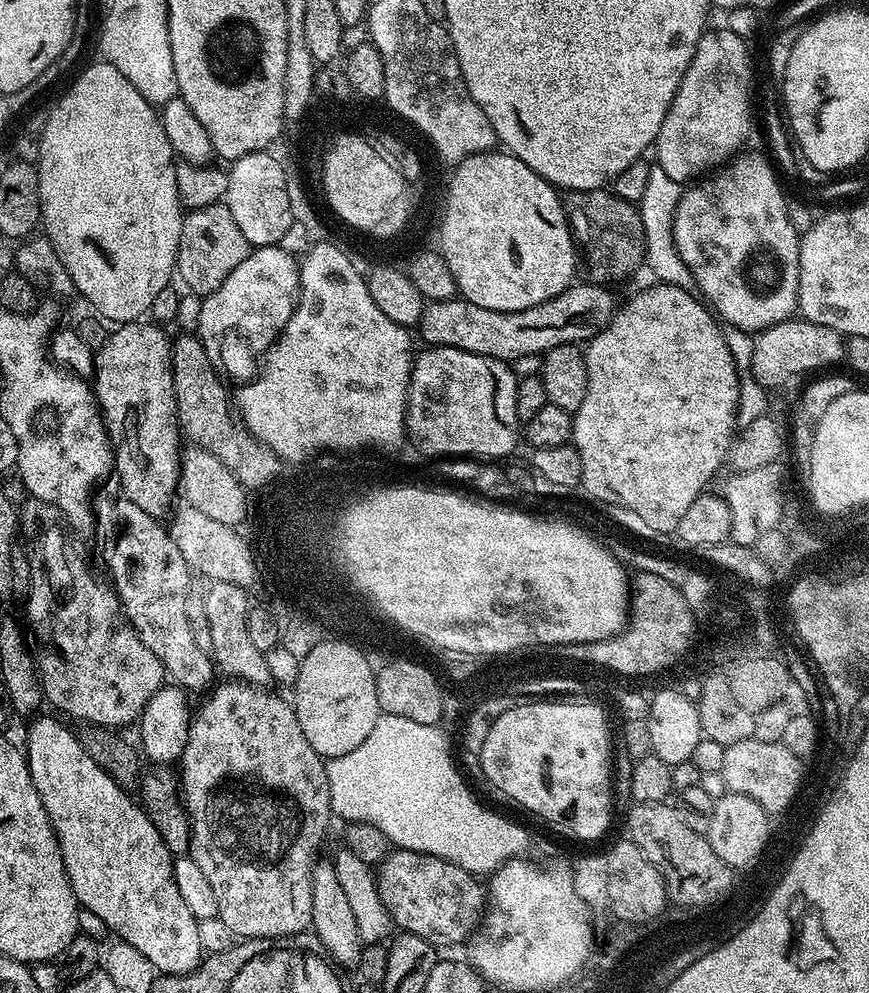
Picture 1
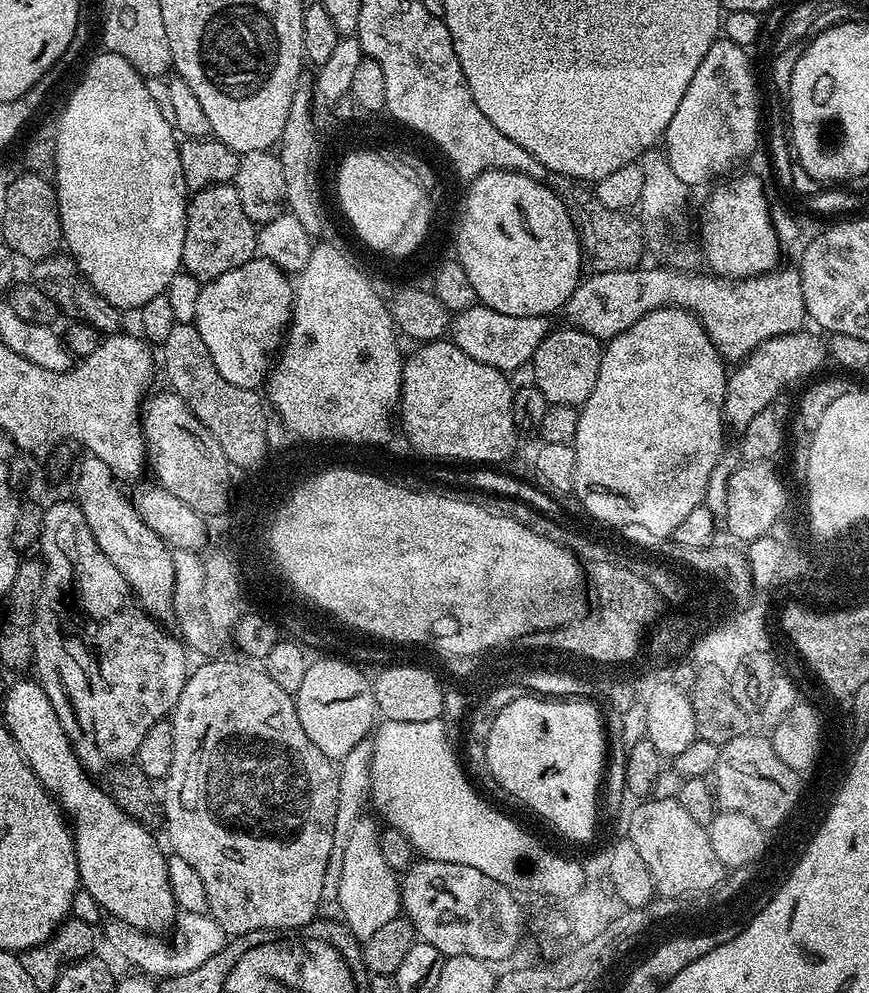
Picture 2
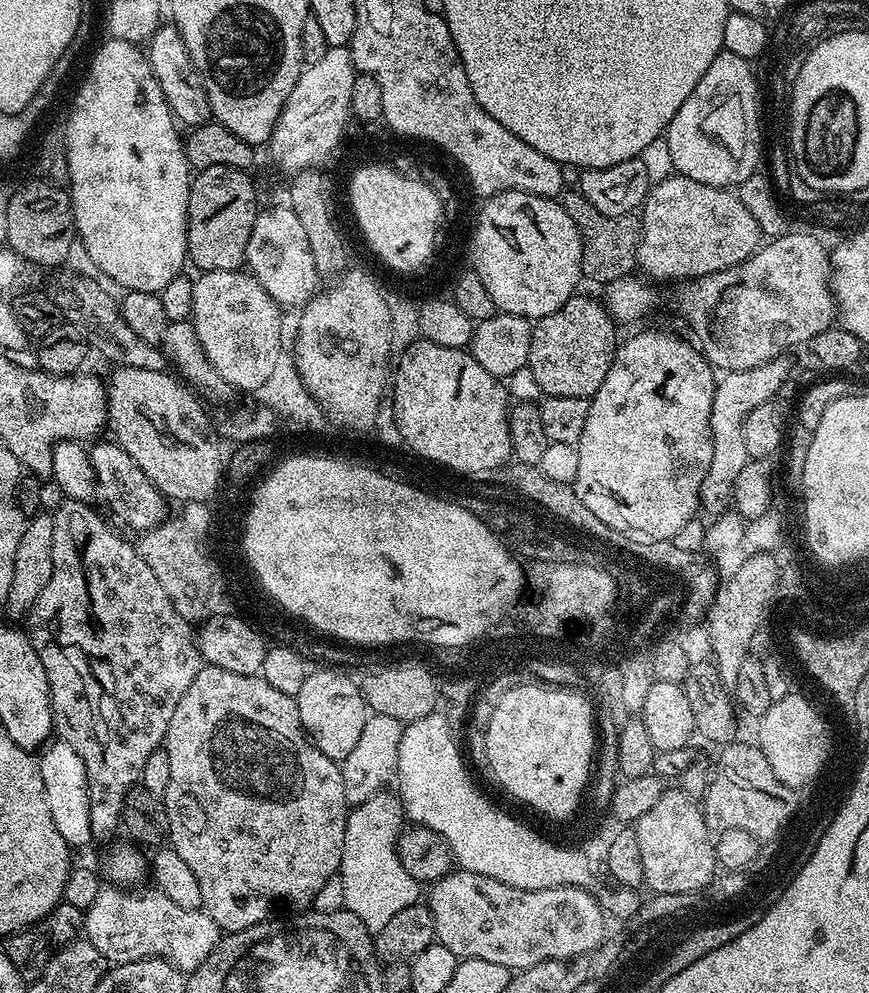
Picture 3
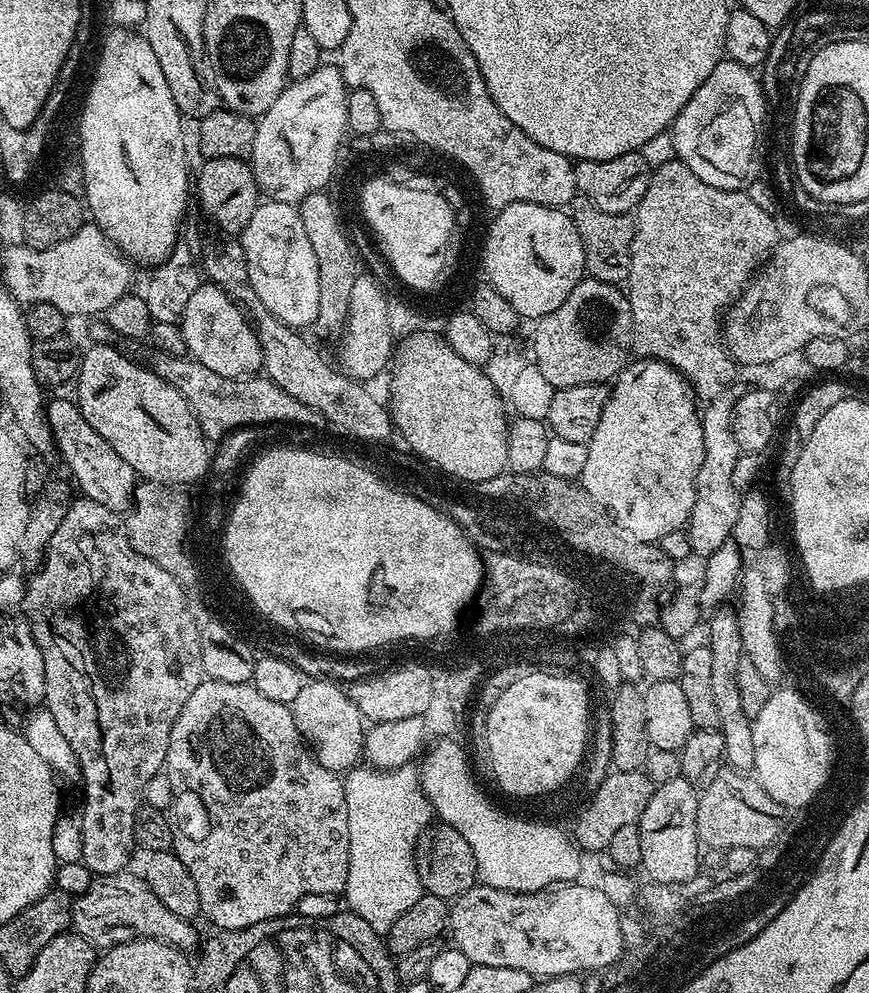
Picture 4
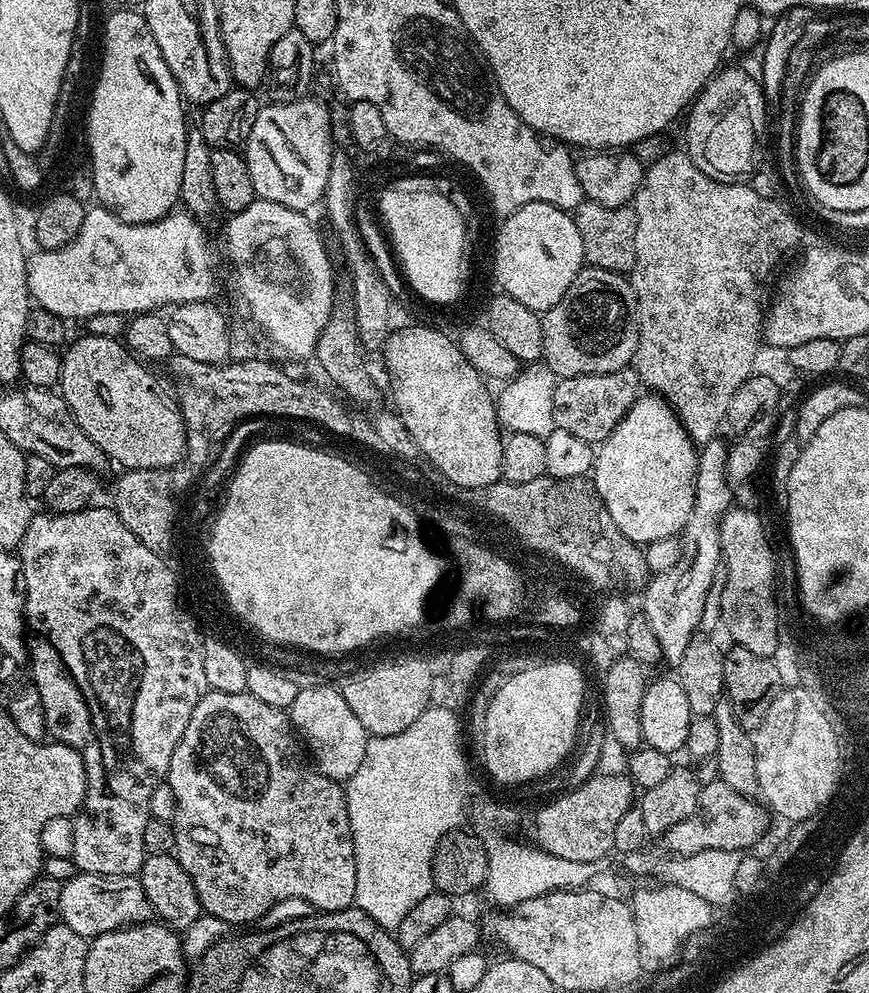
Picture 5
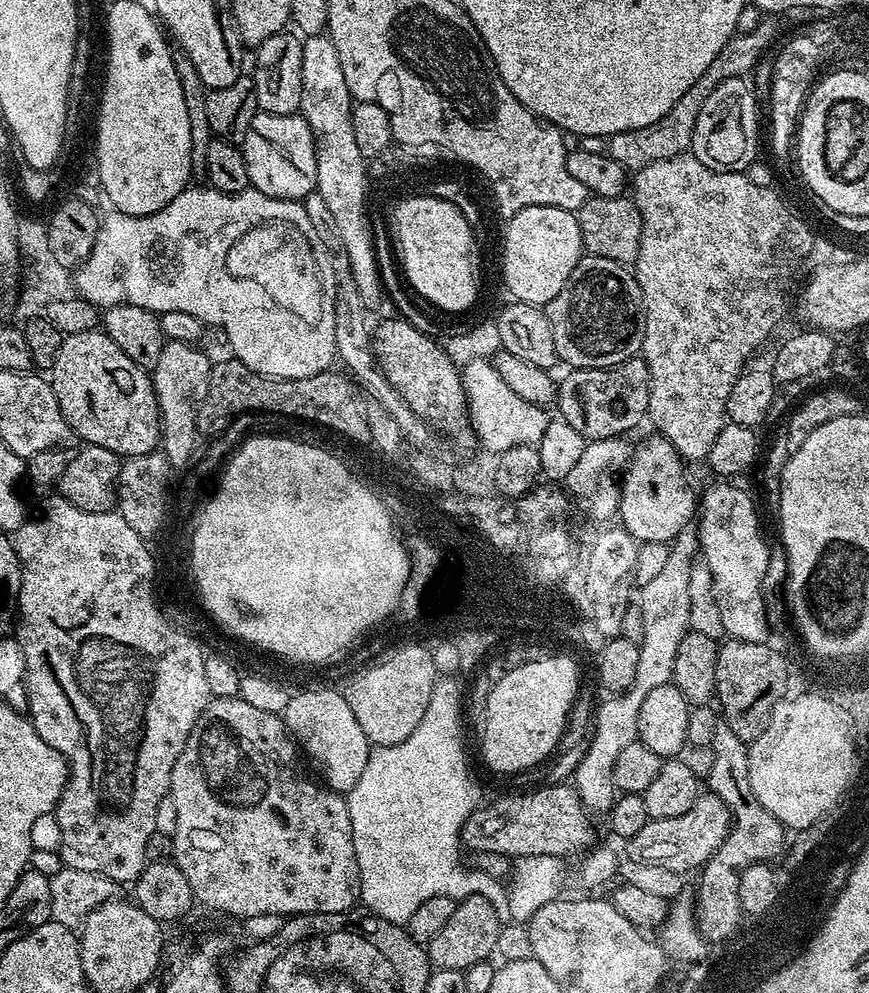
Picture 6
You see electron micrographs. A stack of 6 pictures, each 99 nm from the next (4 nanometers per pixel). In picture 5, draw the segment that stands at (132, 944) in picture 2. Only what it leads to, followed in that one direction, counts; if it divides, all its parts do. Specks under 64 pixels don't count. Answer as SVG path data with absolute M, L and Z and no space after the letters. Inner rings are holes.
M77 872L74 878L63 881L60 889L60 920L86 938L95 938L134 924L146 924L154 913L136 876L99 876Z

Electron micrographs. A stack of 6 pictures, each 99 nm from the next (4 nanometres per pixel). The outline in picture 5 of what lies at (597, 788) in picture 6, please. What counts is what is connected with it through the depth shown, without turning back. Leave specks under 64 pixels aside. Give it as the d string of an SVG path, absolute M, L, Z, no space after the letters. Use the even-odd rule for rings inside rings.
M723 439L711 440L708 444L699 449L696 462L696 497L694 506L690 510L690 518L686 518L686 526L682 533L680 545L682 554L678 558L678 566L670 566L670 570L655 573L647 581L643 589L644 604L642 610L650 622L650 630L658 638L658 645L661 646L663 663L674 666L682 658L682 653L686 651L686 646L690 646L692 637L697 635L698 629L702 625L702 614L706 606L708 593L713 591L712 579L717 579L718 569L722 564L720 554L720 519L733 507L732 487L726 478L726 458L728 457L728 444Z

